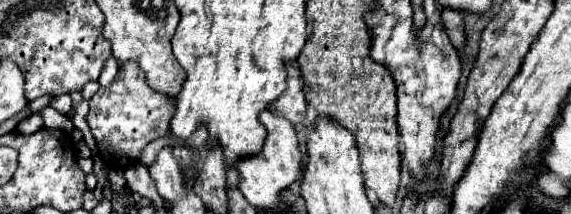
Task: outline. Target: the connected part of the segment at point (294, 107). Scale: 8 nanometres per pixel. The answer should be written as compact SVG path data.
M286 64L288 66L288 88L286 92L274 100L268 110L274 112L282 118L286 118L290 124L300 124L304 122L306 118L306 108L308 108L308 102L306 102L306 82L302 80L300 76L300 68L296 64Z

